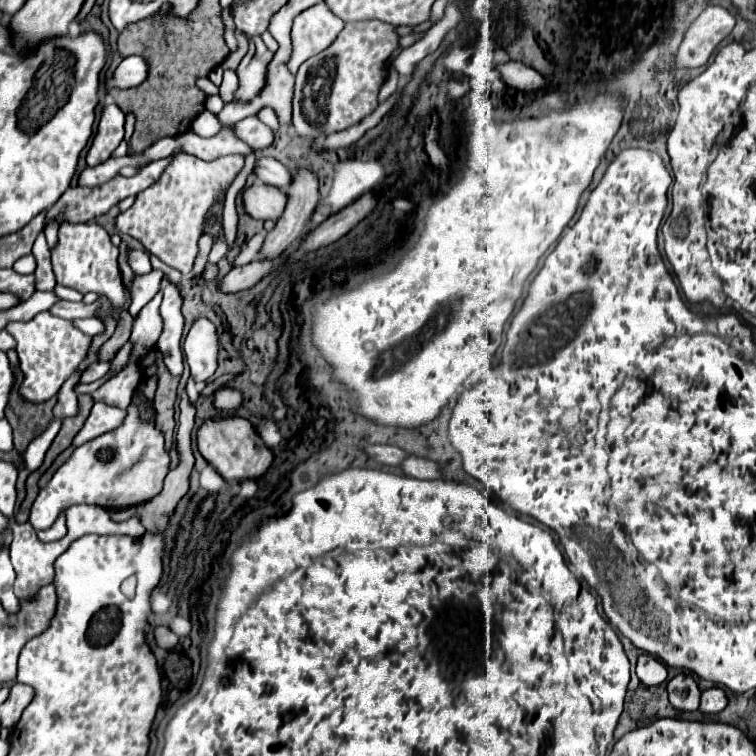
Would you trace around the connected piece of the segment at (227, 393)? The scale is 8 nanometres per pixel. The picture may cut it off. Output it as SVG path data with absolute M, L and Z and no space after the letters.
M223 386L215 392L213 396L213 406L219 410L219 412L235 412L243 406L243 392L237 390L237 388L231 388L231 386Z

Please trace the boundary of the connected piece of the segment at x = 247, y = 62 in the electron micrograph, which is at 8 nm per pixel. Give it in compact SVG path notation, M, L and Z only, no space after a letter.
M259 36L249 38L249 50L237 66L239 88L233 92L231 104L251 102L267 86L267 66L273 60L273 52L265 48Z

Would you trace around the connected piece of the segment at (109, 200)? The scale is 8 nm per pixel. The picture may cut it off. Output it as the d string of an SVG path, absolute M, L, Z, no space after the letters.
M177 148L169 158L155 160L155 162L147 164L145 168L139 170L139 174L135 174L135 176L131 176L131 178L115 176L115 178L111 178L109 182L105 182L103 186L97 186L97 188L77 188L77 186L67 188L67 190L63 192L63 196L59 198L59 202L49 210L49 214L47 214L47 222L49 222L51 218L55 218L55 216L61 218L61 222L65 222L65 220L67 220L67 222L87 222L87 220L93 220L93 218L105 214L111 206L115 206L115 204L121 202L123 198L133 196L133 194L141 192L143 188L149 188L151 184L155 184L155 180L159 180L161 172L167 168L167 164L173 160L173 156L175 156L175 154L181 154L181 152L183 152L183 148Z

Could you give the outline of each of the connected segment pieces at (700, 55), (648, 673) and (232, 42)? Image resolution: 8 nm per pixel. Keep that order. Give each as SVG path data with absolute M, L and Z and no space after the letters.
M709 6L687 30L677 52L677 66L697 68L707 64L713 50L731 34L737 18L723 6Z
M641 654L637 660L637 676L643 684L657 686L667 680L667 666L651 654Z
M223 10L223 22L225 22L225 42L231 48L231 52L237 50L237 40L235 40L235 24L229 14L229 10Z

